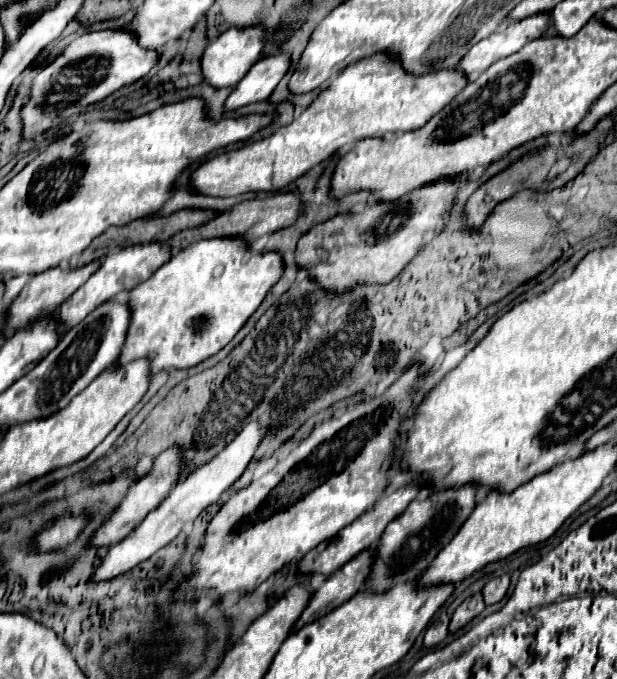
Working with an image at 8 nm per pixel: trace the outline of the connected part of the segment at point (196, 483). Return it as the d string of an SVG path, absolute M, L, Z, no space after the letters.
M248 423L242 433L220 453L216 455L216 459L212 459L208 465L196 469L192 475L188 475L182 483L178 483L170 495L154 509L148 513L148 517L128 535L124 537L120 543L116 543L114 547L108 549L106 557L100 561L100 565L96 567L96 571L90 577L90 585L98 585L104 581L112 581L128 571L132 571L134 567L138 567L142 561L150 559L158 549L162 549L164 545L168 545L182 529L186 529L208 505L216 503L220 499L220 495L246 471L252 453L256 451L256 447L260 445L262 439L262 431L258 423Z

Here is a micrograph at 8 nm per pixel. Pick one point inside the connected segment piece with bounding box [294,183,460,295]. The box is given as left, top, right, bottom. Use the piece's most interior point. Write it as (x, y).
(371, 248)

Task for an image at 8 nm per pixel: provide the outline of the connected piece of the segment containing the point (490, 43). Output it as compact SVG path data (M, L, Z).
M532 15L532 19L522 19L520 23L510 23L504 31L490 35L488 39L482 39L476 43L458 63L458 71L470 77L472 73L486 71L496 59L504 59L520 47L524 47L526 41L538 39L548 29L548 15Z

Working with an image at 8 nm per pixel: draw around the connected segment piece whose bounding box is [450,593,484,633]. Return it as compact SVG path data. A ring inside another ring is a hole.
M476 593L472 595L470 599L466 599L452 615L450 619L450 631L458 631L462 629L466 623L470 623L476 615L480 615L484 611L484 599L482 599L482 593Z

